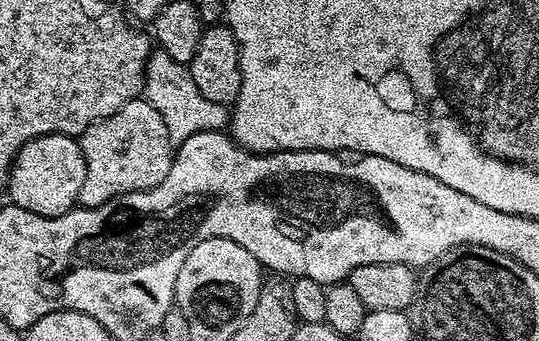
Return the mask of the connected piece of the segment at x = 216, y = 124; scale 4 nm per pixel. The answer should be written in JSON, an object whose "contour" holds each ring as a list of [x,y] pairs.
{"contour":[[[160,48],[150,52],[145,63],[143,97],[151,103],[151,107],[155,107],[155,111],[159,111],[159,115],[163,115],[163,123],[167,123],[167,135],[175,143],[191,139],[191,135],[203,131],[224,130],[231,121],[230,110],[204,97],[199,87],[195,87],[195,79],[191,79],[188,68],[171,59],[171,55]]]}

